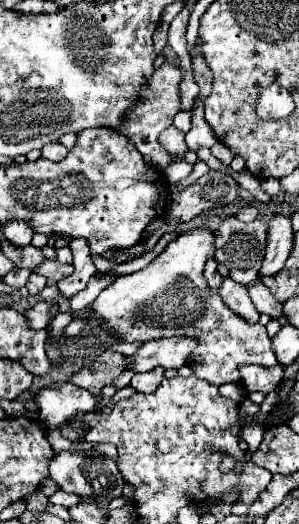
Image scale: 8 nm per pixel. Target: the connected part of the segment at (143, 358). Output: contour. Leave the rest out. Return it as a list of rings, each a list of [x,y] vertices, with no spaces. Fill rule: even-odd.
[[[190,336],[150,340],[130,358],[128,368],[136,370],[136,372],[148,372],[156,366],[178,370],[190,360],[190,356],[198,344],[200,344],[200,340],[190,338]]]

